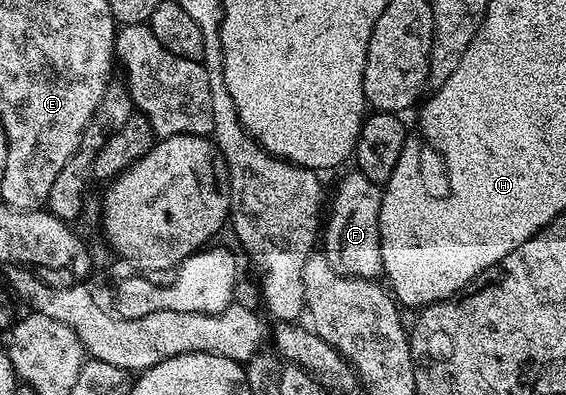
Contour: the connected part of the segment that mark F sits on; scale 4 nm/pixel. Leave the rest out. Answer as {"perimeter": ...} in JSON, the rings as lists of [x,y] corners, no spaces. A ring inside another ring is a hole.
{"perimeter":[[[356,169],[344,176],[332,199],[330,215],[322,229],[322,247],[340,275],[377,280],[384,270],[380,243],[380,211],[384,202],[381,186]]]}

